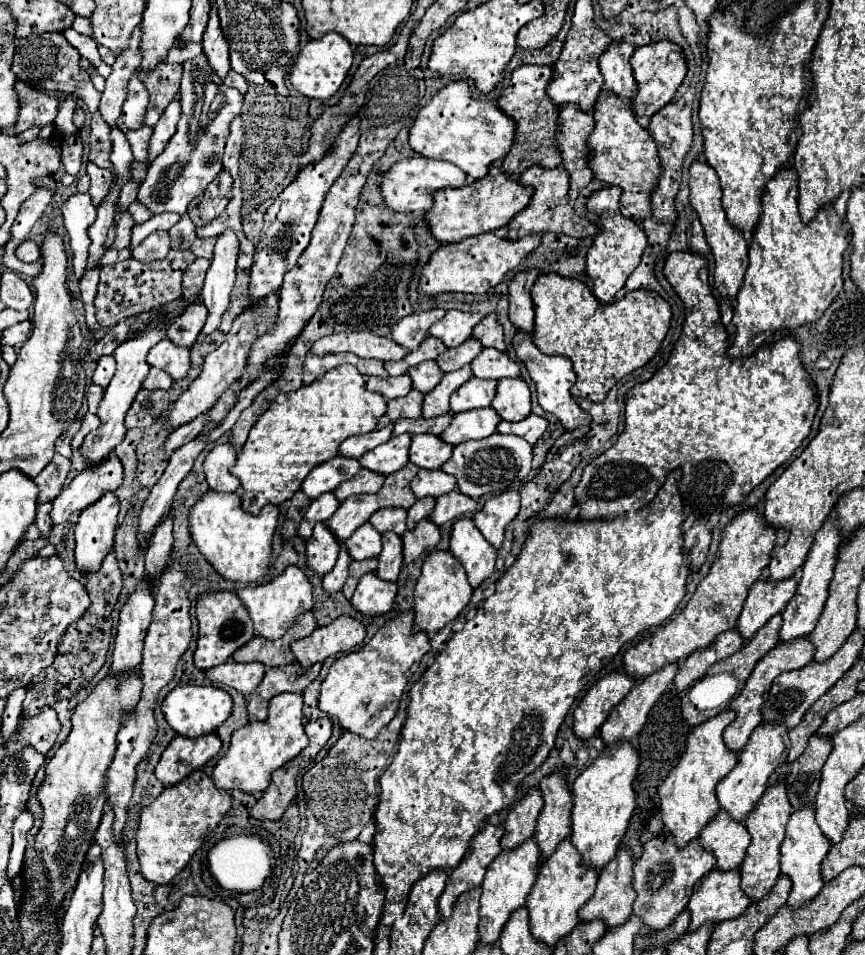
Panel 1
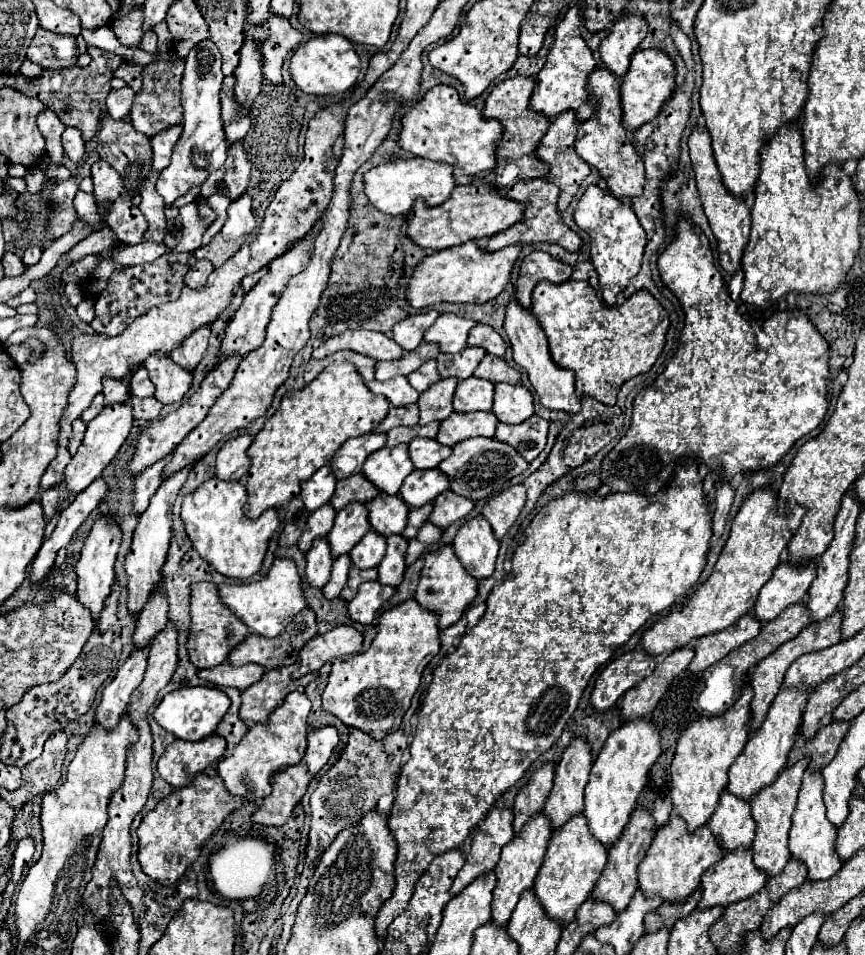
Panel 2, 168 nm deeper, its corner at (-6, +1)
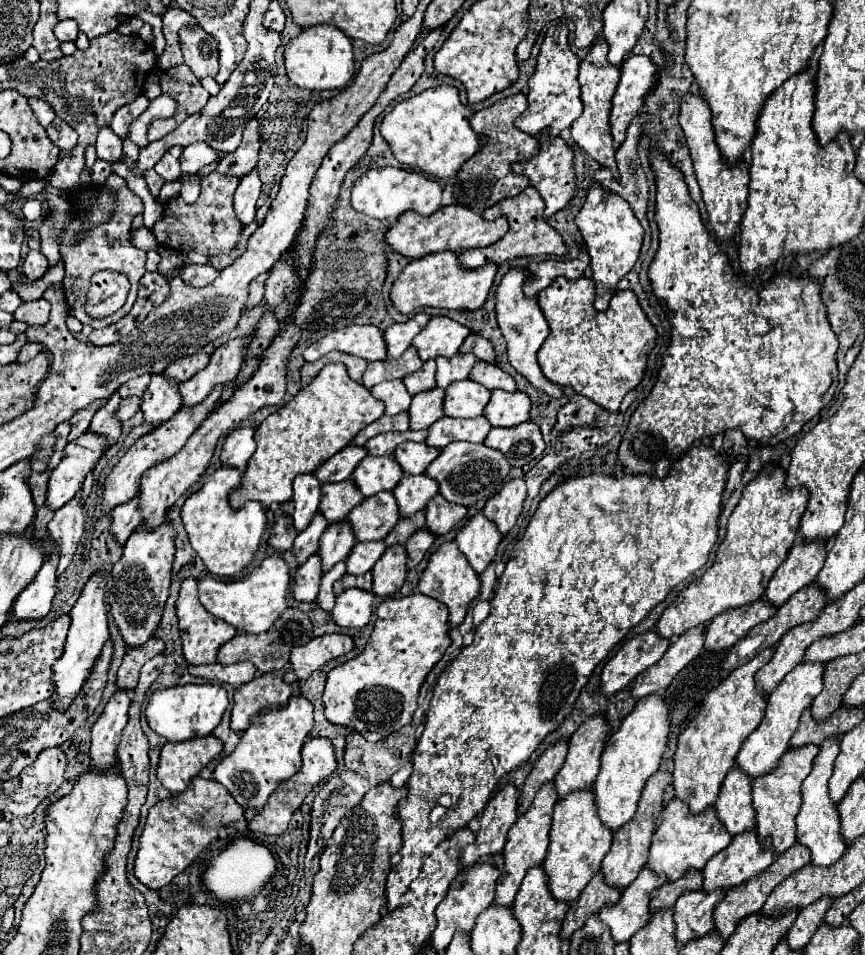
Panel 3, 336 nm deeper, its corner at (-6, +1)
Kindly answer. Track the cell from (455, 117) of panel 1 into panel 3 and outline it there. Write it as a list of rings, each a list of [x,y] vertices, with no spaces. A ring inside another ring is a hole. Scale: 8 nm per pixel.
[[[431,87],[411,99],[399,101],[393,111],[383,117],[381,135],[399,163],[419,167],[427,175],[453,179],[463,163],[487,145],[487,139],[473,131],[469,119],[471,111],[459,101],[455,87]]]

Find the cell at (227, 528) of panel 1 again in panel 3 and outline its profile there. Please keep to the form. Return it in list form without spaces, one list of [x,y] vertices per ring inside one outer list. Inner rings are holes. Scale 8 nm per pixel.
[[[231,467],[217,469],[199,491],[187,497],[181,519],[189,535],[191,547],[203,559],[205,567],[219,577],[241,575],[247,565],[253,561],[255,551],[259,549],[263,531],[267,527],[267,517],[261,505],[247,505],[245,509],[233,511],[229,505],[229,491],[241,485],[241,473]]]

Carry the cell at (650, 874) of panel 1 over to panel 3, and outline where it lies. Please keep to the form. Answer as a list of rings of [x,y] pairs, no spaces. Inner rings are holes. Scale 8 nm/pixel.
[[[671,799],[665,807],[665,815],[661,825],[657,827],[647,859],[647,867],[655,875],[665,875],[667,881],[677,881],[683,877],[689,869],[703,869],[705,863],[719,851],[723,851],[731,843],[731,837],[727,837],[727,831],[719,825],[719,819],[715,817],[715,809],[709,807],[707,811],[693,815],[689,807],[681,799]]]

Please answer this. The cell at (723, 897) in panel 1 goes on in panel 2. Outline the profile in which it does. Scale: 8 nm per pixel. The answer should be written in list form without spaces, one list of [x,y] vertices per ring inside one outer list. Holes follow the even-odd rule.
[[[735,849],[731,853],[725,853],[725,857],[719,863],[715,863],[711,869],[707,869],[703,873],[703,877],[701,877],[703,893],[701,893],[701,901],[699,901],[697,909],[707,909],[707,907],[715,907],[715,905],[727,907],[729,903],[747,899],[753,893],[757,893],[765,885],[765,881],[767,881],[767,875],[755,867],[751,849]]]

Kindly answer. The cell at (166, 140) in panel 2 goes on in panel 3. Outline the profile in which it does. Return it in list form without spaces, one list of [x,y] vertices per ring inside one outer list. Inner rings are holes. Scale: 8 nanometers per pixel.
[[[175,145],[171,147],[155,165],[155,171],[165,179],[165,181],[175,181],[179,177],[179,155],[181,155],[181,147]]]

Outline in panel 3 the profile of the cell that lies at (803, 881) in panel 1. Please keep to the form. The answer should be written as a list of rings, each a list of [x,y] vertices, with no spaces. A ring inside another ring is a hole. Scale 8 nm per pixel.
[[[827,739],[821,745],[821,751],[813,761],[813,769],[805,777],[803,789],[801,789],[803,803],[801,803],[801,809],[797,813],[797,843],[805,845],[811,851],[811,863],[817,865],[817,867],[827,867],[827,865],[837,863],[841,859],[841,855],[845,853],[845,849],[847,849],[847,845],[843,843],[841,831],[839,831],[841,823],[839,823],[837,805],[827,795],[827,781],[833,773],[833,761],[835,761],[837,753],[839,753],[839,741],[837,739]]]

